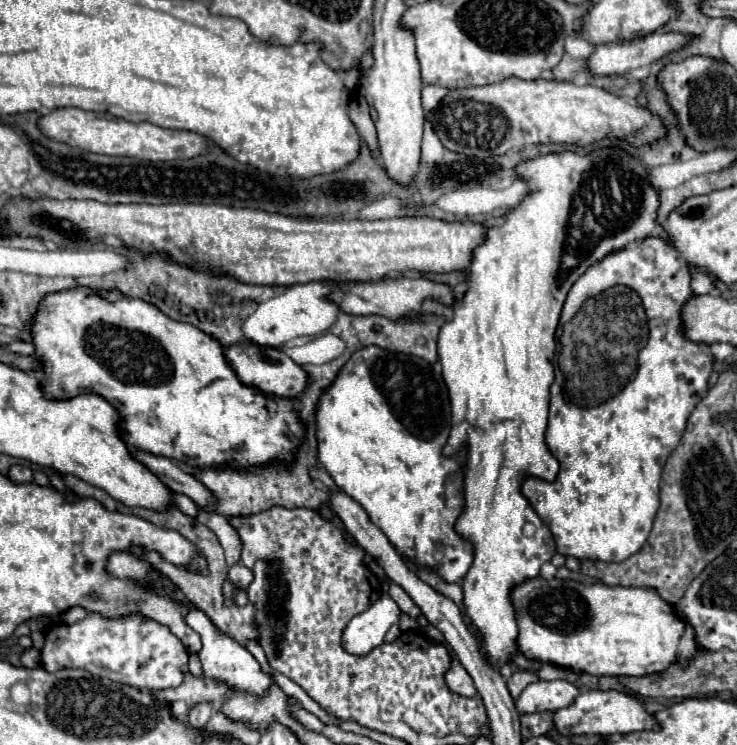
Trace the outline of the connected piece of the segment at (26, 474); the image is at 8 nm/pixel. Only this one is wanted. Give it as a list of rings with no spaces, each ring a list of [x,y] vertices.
[[[14,465],[8,473],[8,479],[16,485],[22,485],[22,483],[32,483],[34,481],[34,475],[32,475],[32,469],[30,467],[24,467],[24,465]]]

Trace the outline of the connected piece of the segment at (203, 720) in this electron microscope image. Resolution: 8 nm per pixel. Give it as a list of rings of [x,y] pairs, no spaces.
[[[198,703],[196,707],[190,709],[190,719],[188,719],[188,723],[190,723],[192,727],[196,727],[196,729],[204,729],[206,723],[208,723],[208,717],[212,715],[212,711],[214,711],[212,703]]]

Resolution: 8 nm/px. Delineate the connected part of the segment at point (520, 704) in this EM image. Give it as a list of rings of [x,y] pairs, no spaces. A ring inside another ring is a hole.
[[[536,681],[530,683],[516,701],[518,713],[536,713],[536,711],[558,711],[568,707],[578,695],[578,689],[568,681]]]

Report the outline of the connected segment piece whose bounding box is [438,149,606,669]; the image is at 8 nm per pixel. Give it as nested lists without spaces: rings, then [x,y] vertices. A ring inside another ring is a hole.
[[[602,149],[602,151],[594,151],[594,153],[586,155],[586,157],[580,157],[580,155],[572,153],[572,151],[560,153],[560,155],[540,155],[540,157],[532,159],[532,161],[520,163],[516,167],[518,175],[528,181],[528,185],[532,189],[532,195],[526,201],[522,201],[516,209],[512,209],[508,213],[508,223],[504,227],[490,227],[488,233],[486,233],[484,243],[474,249],[474,263],[472,263],[472,267],[468,271],[468,291],[464,293],[464,299],[452,307],[454,319],[448,321],[442,327],[440,337],[438,337],[438,355],[440,355],[440,363],[442,363],[442,375],[444,375],[444,383],[448,387],[450,405],[452,405],[452,431],[450,431],[450,439],[444,445],[442,453],[444,455],[458,455],[460,451],[464,451],[464,465],[462,465],[462,469],[464,469],[464,511],[456,519],[454,529],[456,529],[456,533],[460,537],[470,541],[472,547],[474,547],[474,563],[472,563],[470,571],[466,573],[466,577],[462,581],[464,609],[466,609],[466,617],[470,619],[470,623],[480,631],[480,651],[482,651],[484,659],[488,659],[488,663],[494,669],[500,669],[502,665],[512,663],[512,659],[516,655],[520,655],[520,649],[518,649],[518,643],[516,643],[516,635],[518,635],[516,611],[514,611],[512,599],[510,599],[512,587],[516,587],[516,585],[520,585],[520,583],[524,583],[528,579],[538,577],[542,563],[550,561],[552,555],[556,553],[556,545],[554,545],[550,529],[540,521],[540,517],[532,509],[530,501],[522,495],[520,487],[522,487],[524,479],[528,479],[528,477],[536,477],[536,479],[544,479],[544,481],[554,481],[558,477],[558,461],[552,457],[552,453],[548,451],[546,441],[544,441],[544,431],[546,431],[546,423],[548,423],[548,405],[550,405],[550,385],[554,381],[554,369],[552,369],[550,359],[554,357],[554,349],[556,349],[554,333],[556,333],[556,327],[558,327],[558,319],[560,319],[560,311],[562,311],[562,305],[564,305],[564,299],[566,299],[572,283],[582,275],[582,273],[576,273],[578,269],[562,269],[562,255],[564,255],[564,247],[566,247],[568,221],[570,221],[570,213],[572,213],[574,195],[580,189],[580,183],[584,181],[584,177],[592,171],[594,163],[598,165],[598,161],[604,159],[604,153],[606,151]],[[526,523],[534,523],[534,527],[536,527],[536,533],[530,535],[530,537],[526,537],[524,531],[522,531],[522,527]]]

